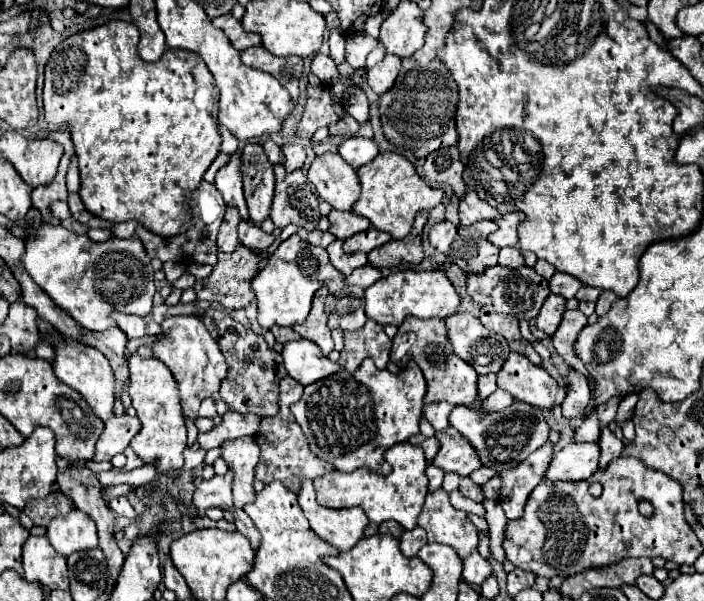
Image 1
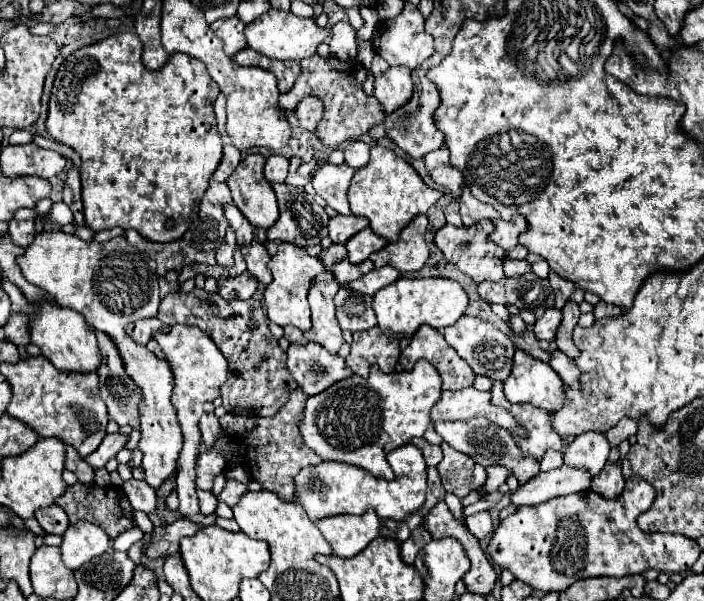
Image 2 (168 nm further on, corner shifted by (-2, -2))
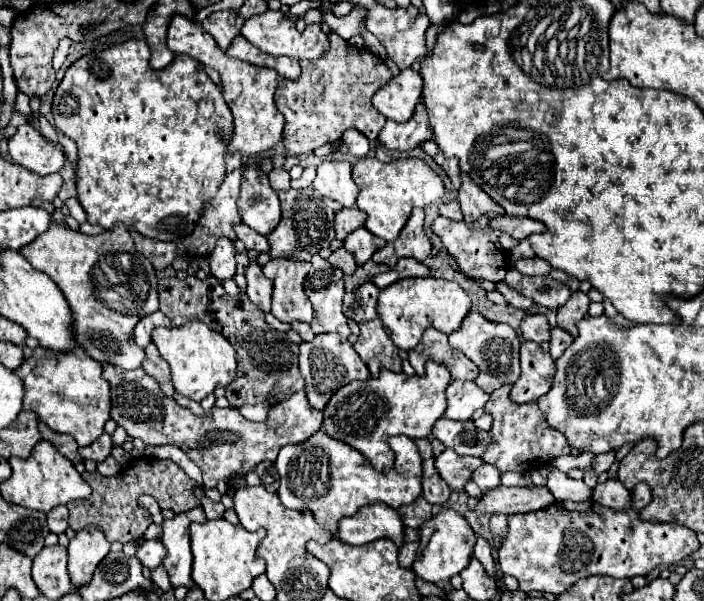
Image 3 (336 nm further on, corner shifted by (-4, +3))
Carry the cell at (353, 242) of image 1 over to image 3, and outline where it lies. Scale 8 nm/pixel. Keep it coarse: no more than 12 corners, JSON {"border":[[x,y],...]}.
{"border":[[360,227],[344,241],[344,249],[364,265],[382,241]]}

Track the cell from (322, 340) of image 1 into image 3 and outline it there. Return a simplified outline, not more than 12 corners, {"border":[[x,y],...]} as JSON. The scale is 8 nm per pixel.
{"border":[[320,255],[304,291],[314,305],[312,331],[346,341],[342,271]]}

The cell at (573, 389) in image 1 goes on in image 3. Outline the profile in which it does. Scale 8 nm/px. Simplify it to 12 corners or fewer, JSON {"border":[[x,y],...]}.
{"border":[[560,327],[552,329],[552,359],[558,359],[574,337]]}

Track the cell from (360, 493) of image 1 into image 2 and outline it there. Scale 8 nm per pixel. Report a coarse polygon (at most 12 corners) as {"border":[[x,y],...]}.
{"border":[[414,444],[388,454],[394,480],[322,462],[298,472],[310,520],[376,510],[402,522],[426,496]]}

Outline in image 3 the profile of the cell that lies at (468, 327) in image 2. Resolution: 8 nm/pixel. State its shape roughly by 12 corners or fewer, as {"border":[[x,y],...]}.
{"border":[[468,313],[448,343],[500,381],[520,377],[520,337]]}

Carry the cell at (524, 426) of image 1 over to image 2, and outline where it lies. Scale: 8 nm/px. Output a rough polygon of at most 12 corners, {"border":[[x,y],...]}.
{"border":[[484,420],[436,422],[434,430],[480,466],[502,464],[528,482],[534,456]]}

